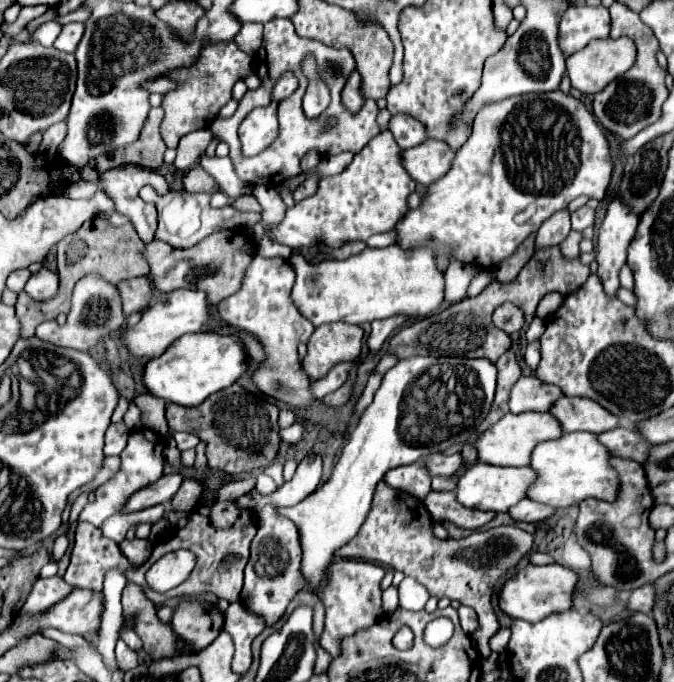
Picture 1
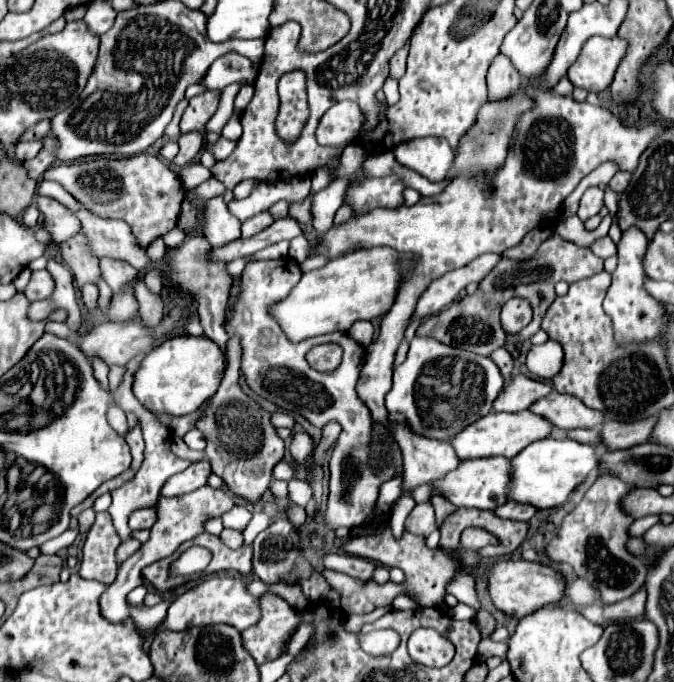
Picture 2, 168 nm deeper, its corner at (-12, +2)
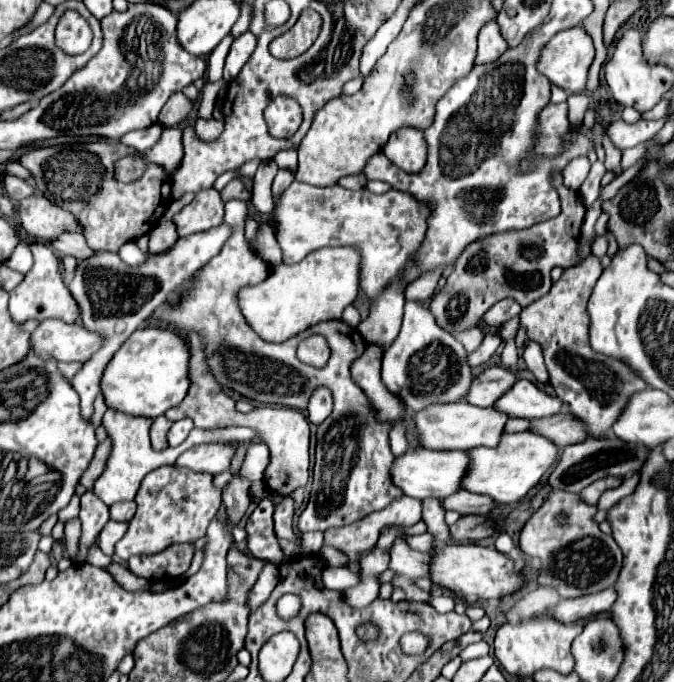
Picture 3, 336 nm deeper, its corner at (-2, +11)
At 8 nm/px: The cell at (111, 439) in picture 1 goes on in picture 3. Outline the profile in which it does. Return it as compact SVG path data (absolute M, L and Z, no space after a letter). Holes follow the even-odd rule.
M218 225L214 229L178 239L174 247L148 257L136 267L126 265L118 257L118 253L104 251L94 251L94 257L86 257L78 263L68 289L82 309L82 325L102 337L102 347L82 365L82 369L70 381L70 385L80 395L80 413L84 419L92 417L92 403L100 393L100 377L110 357L134 333L134 329L138 329L138 325L152 315L156 307L160 307L170 295L174 295L182 283L186 283L206 261L210 261L210 257L214 257L222 249L228 237L230 227Z

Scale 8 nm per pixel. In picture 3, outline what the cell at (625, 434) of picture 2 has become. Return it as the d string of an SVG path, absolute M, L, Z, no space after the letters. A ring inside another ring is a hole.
M556 413L554 417L542 417L530 421L530 431L554 441L560 449L588 439L586 425L574 419L570 413Z

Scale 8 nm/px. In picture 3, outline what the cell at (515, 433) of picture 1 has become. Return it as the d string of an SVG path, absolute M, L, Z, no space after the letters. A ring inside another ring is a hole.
M456 401L450 405L428 405L426 409L412 415L416 427L416 439L426 449L460 449L468 451L474 447L494 447L500 441L508 415L496 411L494 407L482 409L466 401Z

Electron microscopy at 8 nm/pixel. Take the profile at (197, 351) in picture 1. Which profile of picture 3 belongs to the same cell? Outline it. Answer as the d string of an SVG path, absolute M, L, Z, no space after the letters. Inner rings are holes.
M140 327L114 353L100 381L104 403L126 415L158 417L176 407L188 393L188 359L190 351L184 337L162 327Z

